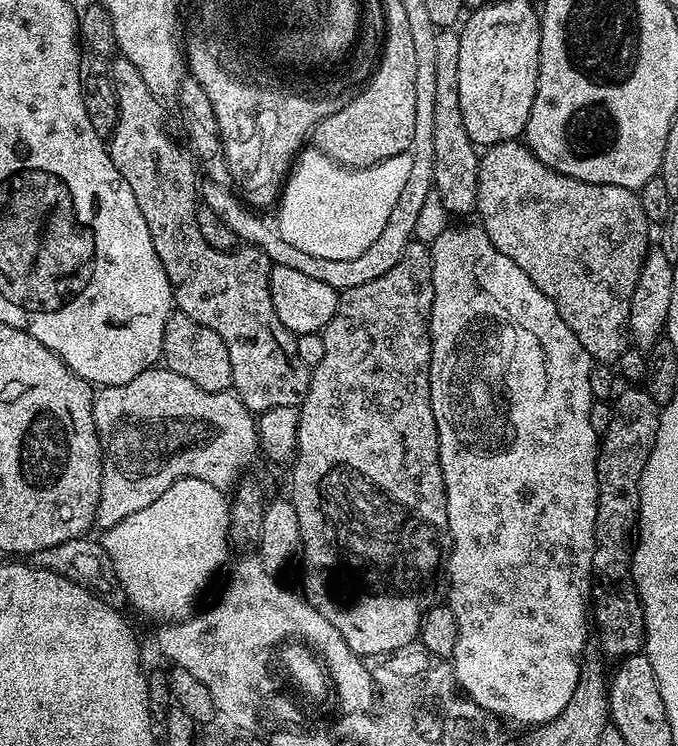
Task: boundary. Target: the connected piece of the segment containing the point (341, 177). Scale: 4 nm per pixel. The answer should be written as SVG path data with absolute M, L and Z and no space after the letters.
M311 146L305 147L296 156L285 181L278 204L277 231L290 246L318 258L345 261L358 257L382 234L412 162L411 153L407 152L372 167L351 169L336 164Z

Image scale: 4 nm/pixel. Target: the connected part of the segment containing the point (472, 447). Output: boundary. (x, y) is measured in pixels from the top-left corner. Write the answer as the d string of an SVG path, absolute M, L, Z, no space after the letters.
M450 226L432 245L432 361L430 362L430 402L440 439L440 465L446 490L446 514L450 547L446 552L446 603L457 622L456 645L450 657L460 691L501 721L541 726L558 718L578 684L581 656L590 632L590 608L584 605L584 579L598 548L598 474L596 449L598 434L590 426L592 355L574 338L574 330L562 322L554 302L526 278L515 262L510 262L483 230L483 227Z

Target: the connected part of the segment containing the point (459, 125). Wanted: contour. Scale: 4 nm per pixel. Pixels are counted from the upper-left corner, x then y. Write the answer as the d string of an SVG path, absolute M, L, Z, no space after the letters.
M440 30L436 33L434 42L434 74L438 74L438 83L434 93L434 185L435 195L439 196L442 206L453 217L464 216L476 211L476 191L478 190L478 174L480 173L480 156L477 145L473 144L466 132L465 123L462 122L462 107L459 101L458 86L458 48L459 31Z

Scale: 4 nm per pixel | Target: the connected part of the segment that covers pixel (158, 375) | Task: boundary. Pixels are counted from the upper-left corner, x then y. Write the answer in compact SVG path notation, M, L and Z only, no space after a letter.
M163 366L150 367L125 384L101 387L95 393L92 409L102 458L102 494L96 524L104 530L113 528L122 518L130 518L130 514L138 514L138 510L166 494L174 482L187 476L228 490L241 479L240 471L258 456L256 421L239 396L231 391L207 392L194 386L190 378L182 378L182 374Z

